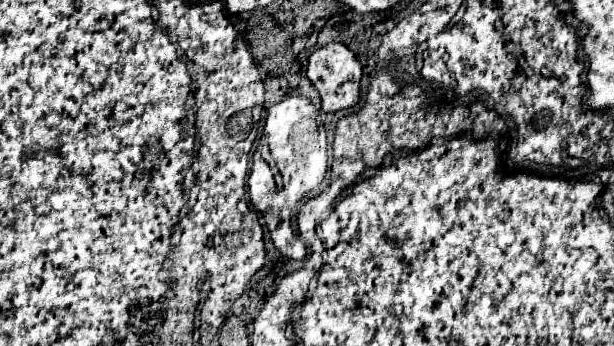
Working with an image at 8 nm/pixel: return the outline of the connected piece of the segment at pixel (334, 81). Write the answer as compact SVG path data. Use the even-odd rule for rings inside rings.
M332 42L318 48L308 62L308 78L318 88L322 96L322 110L324 112L338 112L358 104L360 100L360 78L362 78L362 64L356 60L354 52L348 50L344 44Z

